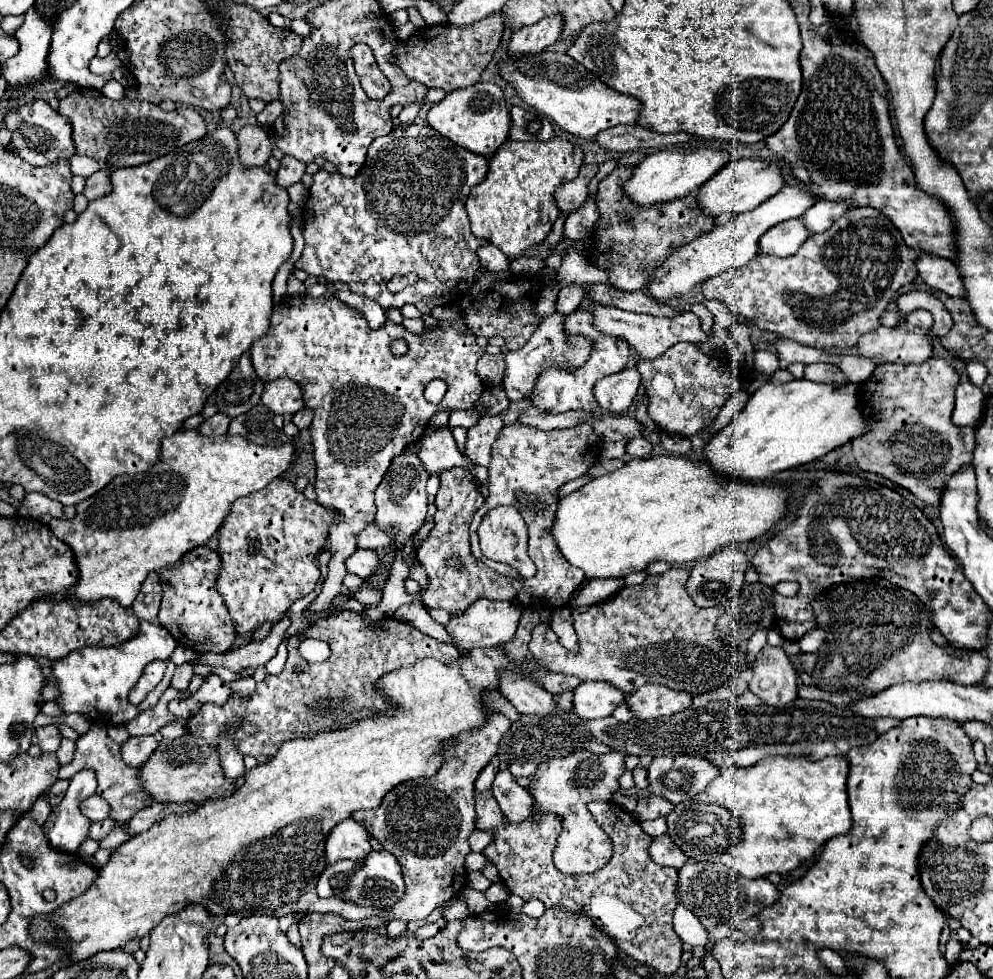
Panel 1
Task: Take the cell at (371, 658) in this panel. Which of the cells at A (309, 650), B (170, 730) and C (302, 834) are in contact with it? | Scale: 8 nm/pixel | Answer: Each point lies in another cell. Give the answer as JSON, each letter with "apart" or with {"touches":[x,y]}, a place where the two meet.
{"A":{"touches":[318,639]},"B":{"touches":[186,723]},"C":{"touches":[405,665]}}

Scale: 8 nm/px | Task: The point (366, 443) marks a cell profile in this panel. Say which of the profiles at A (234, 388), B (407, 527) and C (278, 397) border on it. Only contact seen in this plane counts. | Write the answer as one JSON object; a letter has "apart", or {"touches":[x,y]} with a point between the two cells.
{"A":{"touches":[254,368]},"B":{"touches":[379,483]},"C":{"touches":[294,381]}}

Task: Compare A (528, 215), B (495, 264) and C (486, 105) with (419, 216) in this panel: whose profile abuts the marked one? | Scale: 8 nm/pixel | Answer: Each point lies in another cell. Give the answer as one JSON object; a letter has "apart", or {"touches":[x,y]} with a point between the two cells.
{"A":{"touches":[466,208]},"B":{"touches":[477,255]},"C":{"touches":[456,143]}}

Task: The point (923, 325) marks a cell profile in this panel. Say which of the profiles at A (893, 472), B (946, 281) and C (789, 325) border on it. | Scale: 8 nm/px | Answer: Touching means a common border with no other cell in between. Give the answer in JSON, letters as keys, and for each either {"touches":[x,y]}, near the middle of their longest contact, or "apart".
{"A":{"touches":[908,362]},"B":"apart","C":{"touches":[864,333]}}

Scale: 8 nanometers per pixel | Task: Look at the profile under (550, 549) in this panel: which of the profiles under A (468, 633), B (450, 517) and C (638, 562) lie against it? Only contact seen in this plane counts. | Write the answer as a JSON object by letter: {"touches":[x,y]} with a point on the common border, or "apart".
{"A":{"touches":[520,603]},"B":{"touches":[484,562]},"C":{"touches":[558,546]}}

